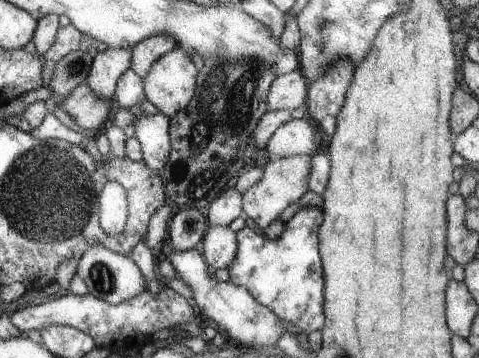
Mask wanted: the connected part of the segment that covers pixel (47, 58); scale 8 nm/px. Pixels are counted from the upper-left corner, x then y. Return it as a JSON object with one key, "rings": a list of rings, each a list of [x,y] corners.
{"rings":[[[71,24],[67,27],[60,27],[56,34],[56,41],[53,46],[47,51],[44,57],[44,86],[50,81],[52,72],[58,65],[58,62],[68,55],[70,52],[79,50],[81,39],[83,34],[75,27],[71,27]]]}

